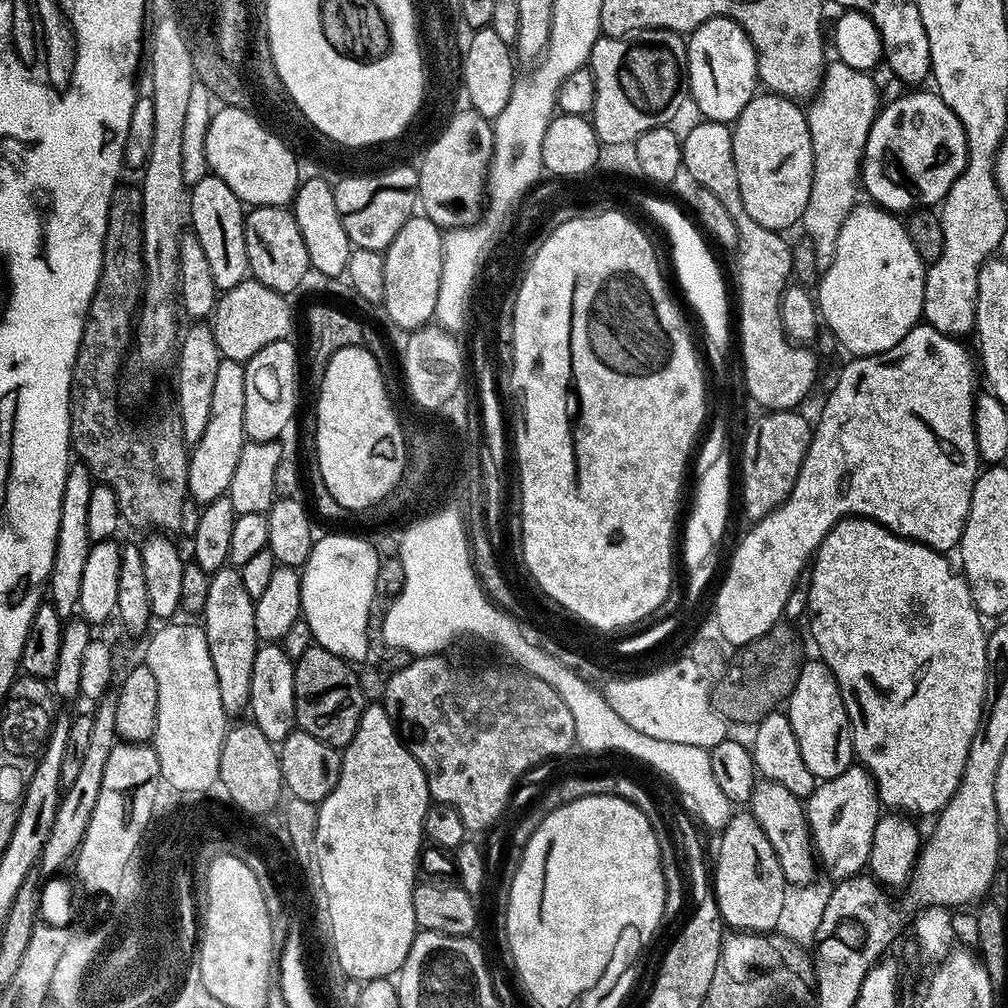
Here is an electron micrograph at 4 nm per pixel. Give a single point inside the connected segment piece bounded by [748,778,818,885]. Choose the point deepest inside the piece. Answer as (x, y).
(783, 818)

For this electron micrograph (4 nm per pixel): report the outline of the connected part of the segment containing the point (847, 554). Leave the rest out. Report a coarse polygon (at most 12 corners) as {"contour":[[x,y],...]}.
{"contour":[[846,516],[812,640],[885,809],[935,817],[988,636],[943,552]]}

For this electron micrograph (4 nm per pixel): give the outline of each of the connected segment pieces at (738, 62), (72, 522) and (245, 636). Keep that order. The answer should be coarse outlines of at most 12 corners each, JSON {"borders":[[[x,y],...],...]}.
{"borders":[[[715,16],[686,43],[691,103],[735,122],[758,92],[756,51]],[[69,467],[48,579],[62,620],[75,613],[92,545],[94,477]],[[237,567],[209,577],[202,627],[221,704],[248,701],[260,645]]]}

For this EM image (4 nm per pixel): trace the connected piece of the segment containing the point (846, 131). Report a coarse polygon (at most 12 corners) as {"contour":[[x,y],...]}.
{"contour":[[829,63],[806,108],[802,229],[832,265],[878,111],[869,73]]}

